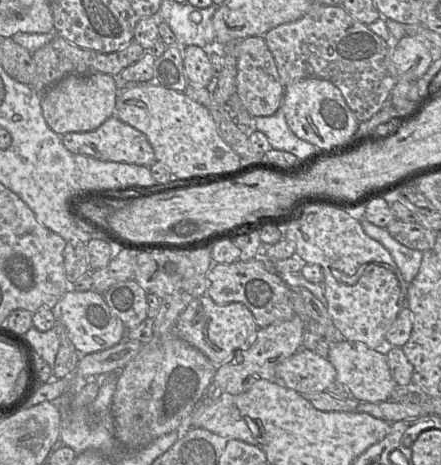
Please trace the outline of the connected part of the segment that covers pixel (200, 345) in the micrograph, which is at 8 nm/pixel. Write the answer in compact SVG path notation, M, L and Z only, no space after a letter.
M207 295L191 301L176 325L176 334L201 351L214 365L221 365L237 351L249 346L255 340L258 330L252 313L245 305L238 302L219 305Z

